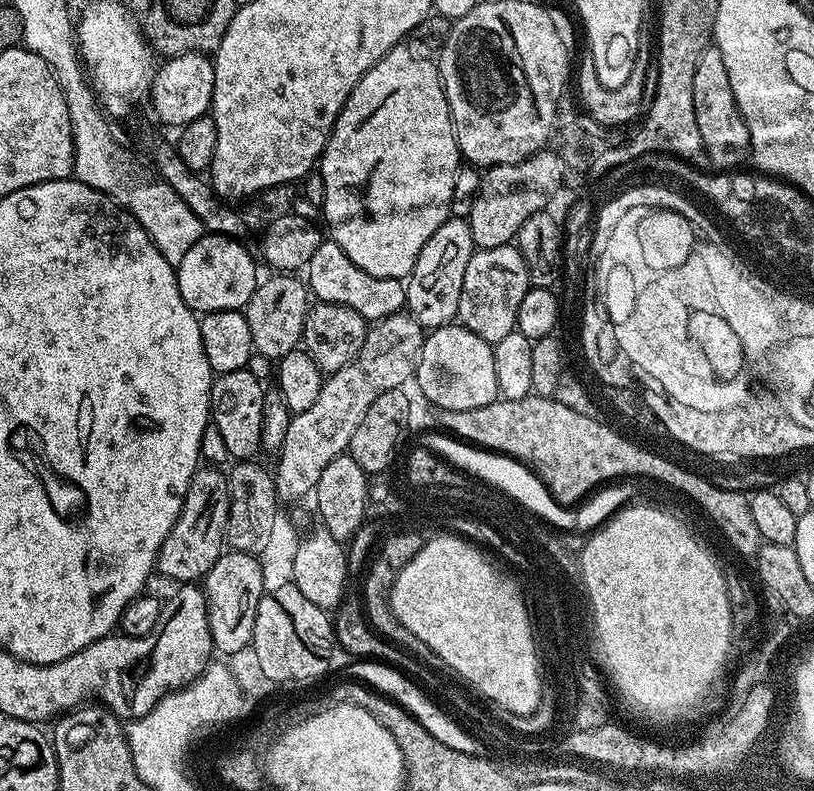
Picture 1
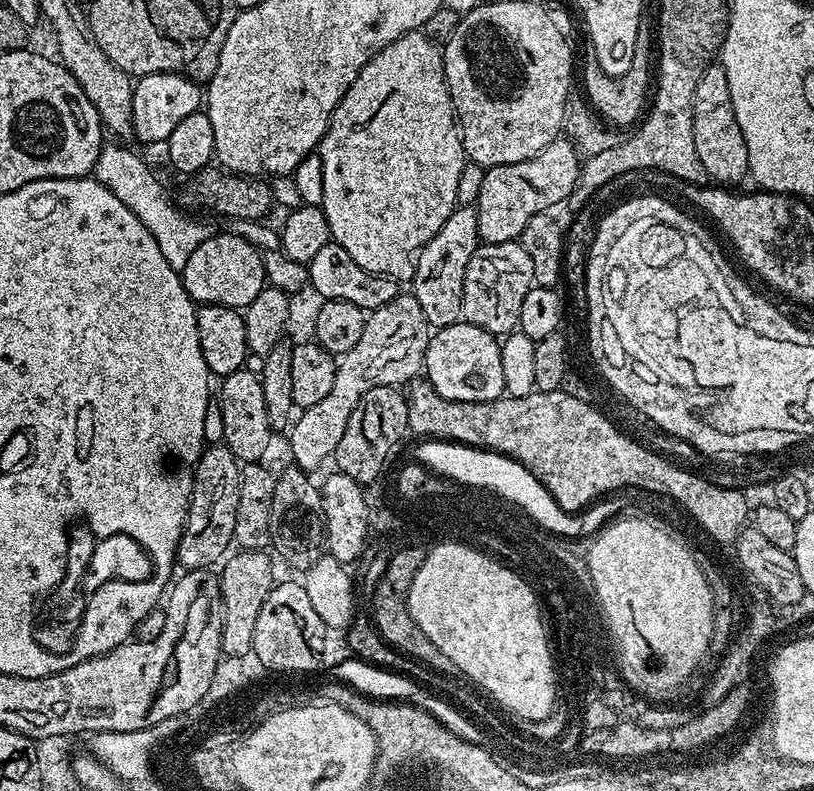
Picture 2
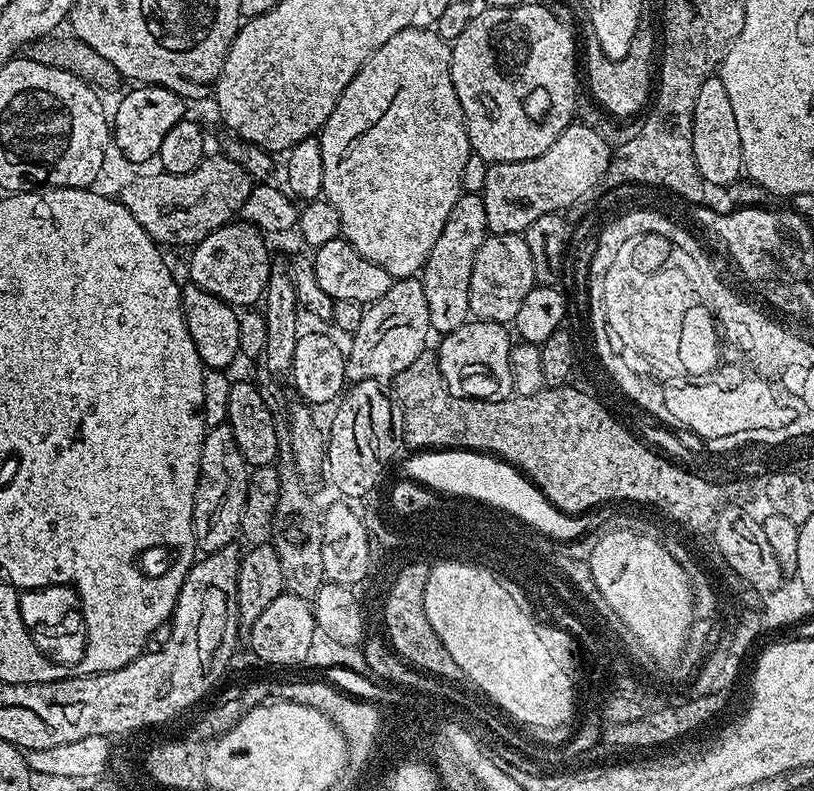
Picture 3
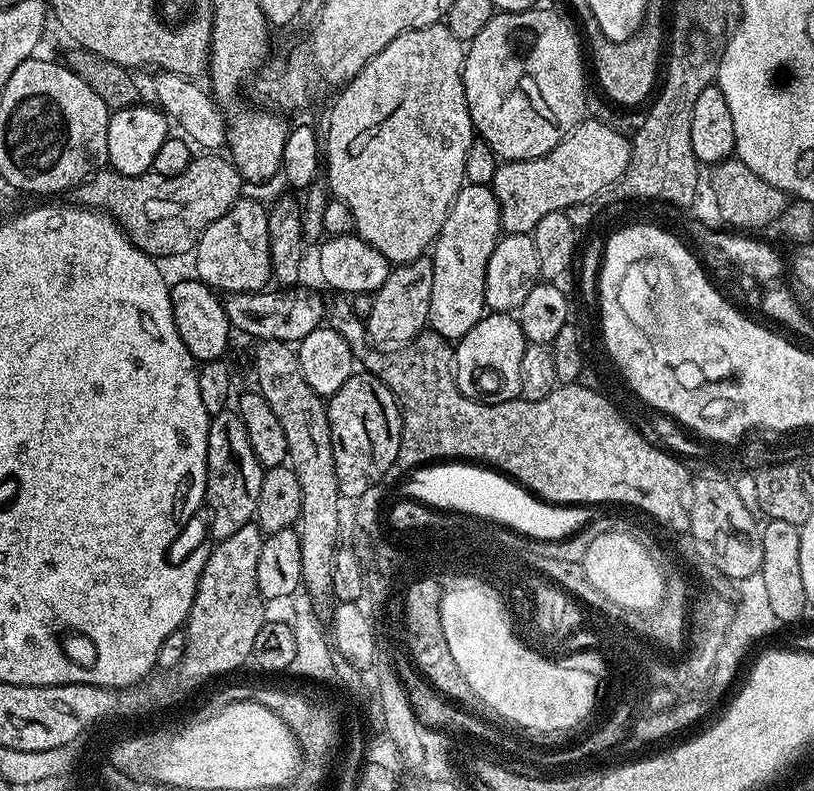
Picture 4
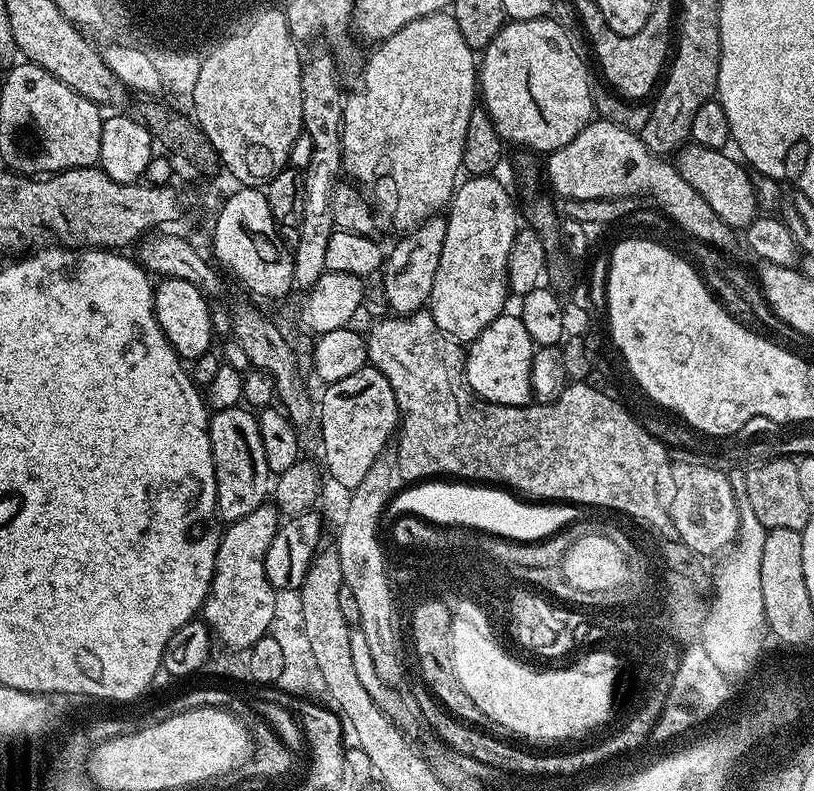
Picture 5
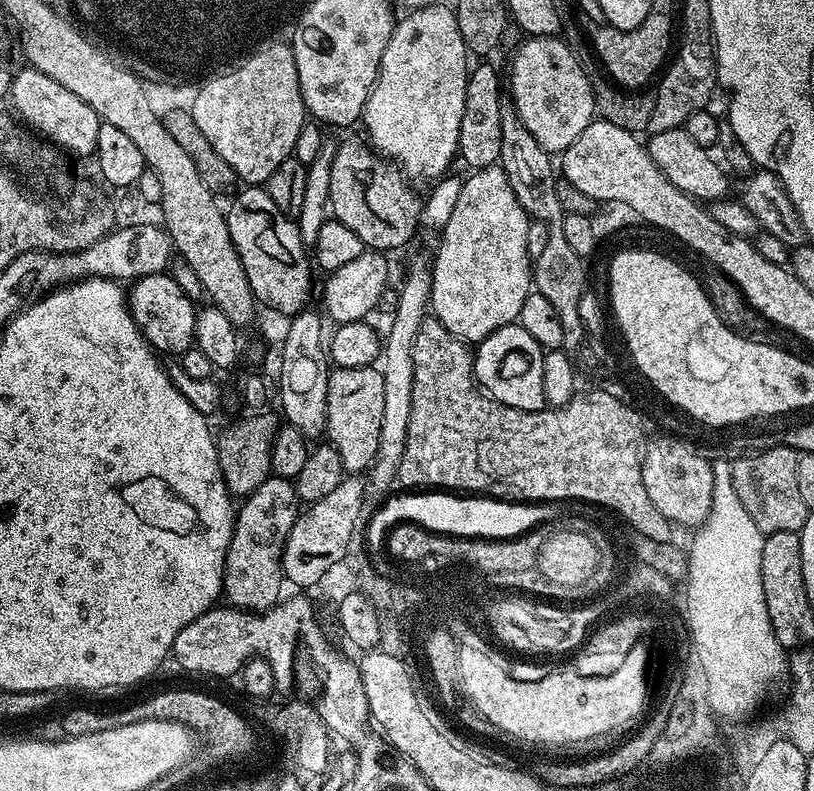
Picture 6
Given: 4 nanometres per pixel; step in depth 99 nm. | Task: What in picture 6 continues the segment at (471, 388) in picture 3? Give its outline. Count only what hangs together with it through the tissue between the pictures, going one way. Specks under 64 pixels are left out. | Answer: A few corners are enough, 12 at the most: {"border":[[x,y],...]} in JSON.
{"border":[[517,322],[474,348],[476,383],[506,406],[545,407],[540,347]]}

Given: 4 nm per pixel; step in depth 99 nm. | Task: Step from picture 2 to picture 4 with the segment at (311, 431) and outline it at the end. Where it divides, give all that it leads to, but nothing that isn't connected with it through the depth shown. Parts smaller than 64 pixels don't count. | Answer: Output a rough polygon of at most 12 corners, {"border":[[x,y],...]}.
{"border":[[431,255],[397,264],[373,295],[368,343],[381,354],[425,331]]}

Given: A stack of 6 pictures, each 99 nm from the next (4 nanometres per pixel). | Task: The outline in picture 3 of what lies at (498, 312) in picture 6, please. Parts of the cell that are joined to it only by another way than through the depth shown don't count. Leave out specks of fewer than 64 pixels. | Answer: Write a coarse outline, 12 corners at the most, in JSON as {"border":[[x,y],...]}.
{"border":[[461,194],[422,269],[433,333],[469,319],[470,274],[490,233]]}

